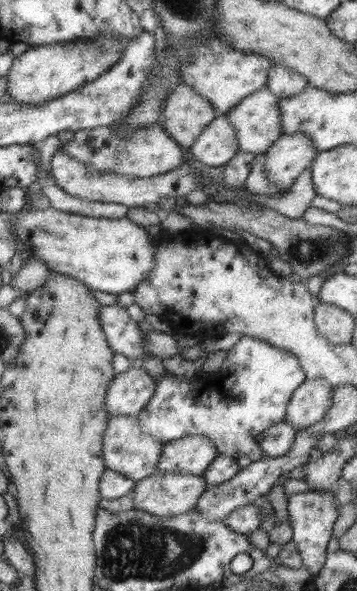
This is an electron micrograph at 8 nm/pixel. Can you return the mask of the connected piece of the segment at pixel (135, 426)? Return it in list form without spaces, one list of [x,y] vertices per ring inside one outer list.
[[[137,416],[110,417],[102,435],[102,456],[106,468],[137,482],[157,472],[162,449],[164,443],[158,441],[156,436],[144,432]]]

